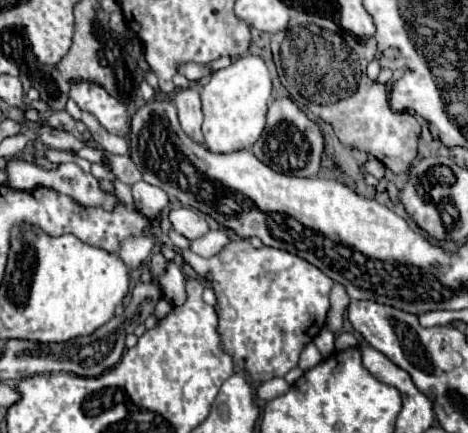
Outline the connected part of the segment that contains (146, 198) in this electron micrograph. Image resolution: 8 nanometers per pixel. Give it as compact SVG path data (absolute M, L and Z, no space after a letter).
M143 180L133 184L133 196L135 196L137 204L139 204L139 210L147 218L155 218L155 214L161 212L169 204L169 198L161 188L151 186L151 184L143 182Z

